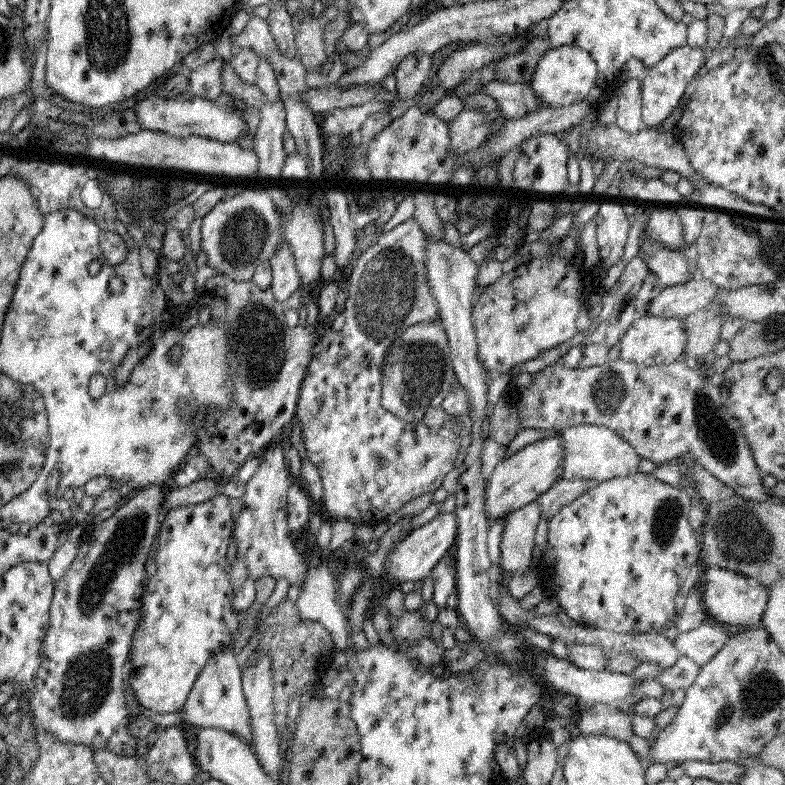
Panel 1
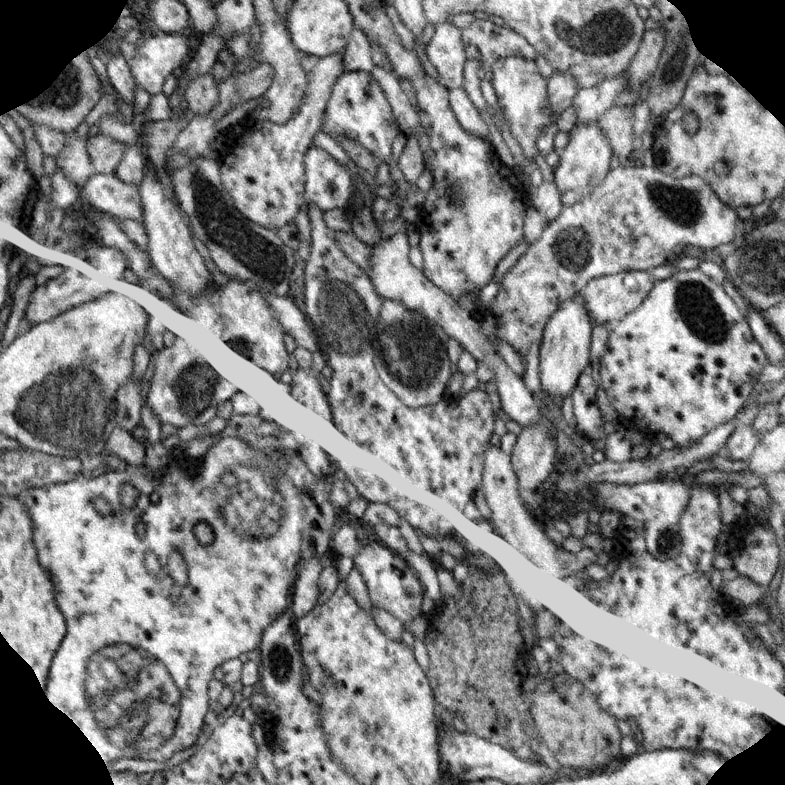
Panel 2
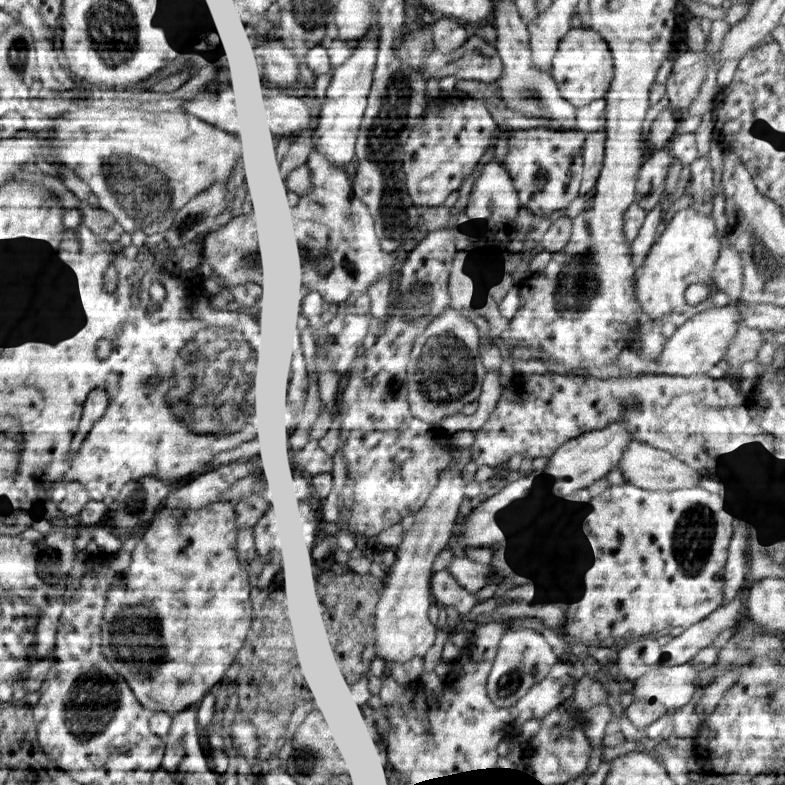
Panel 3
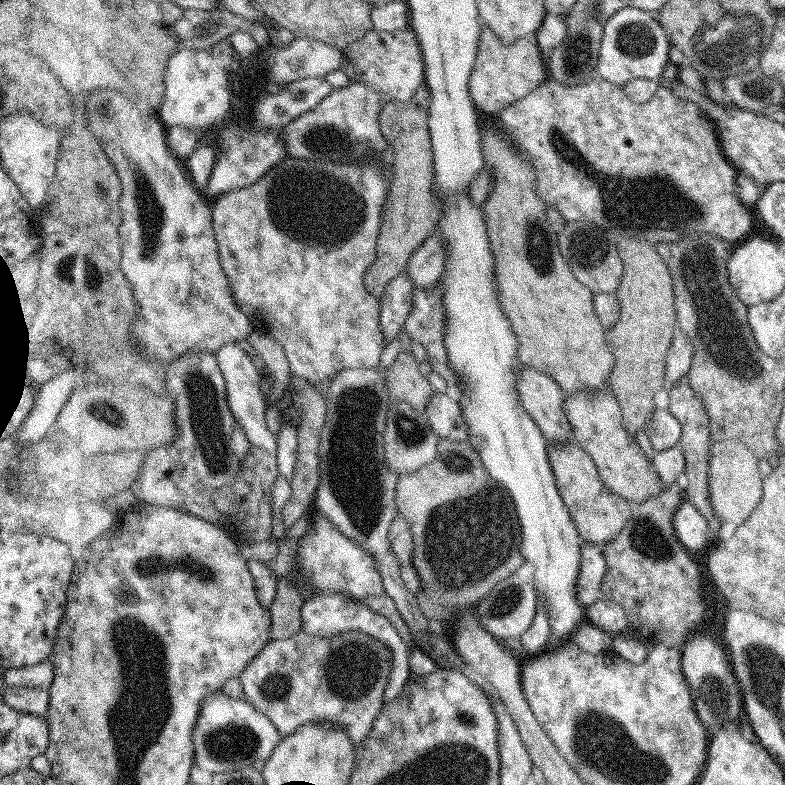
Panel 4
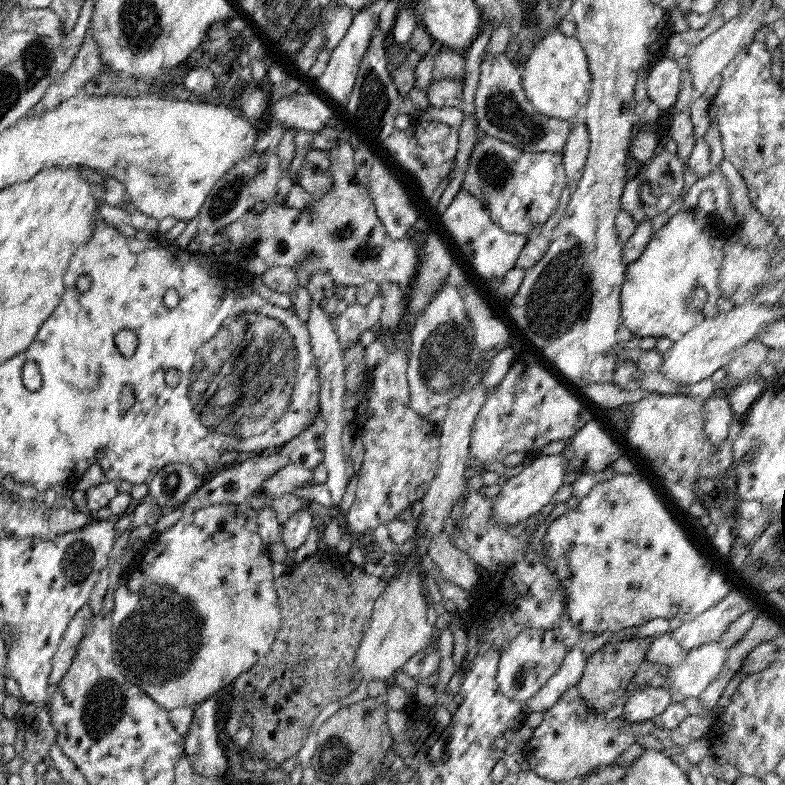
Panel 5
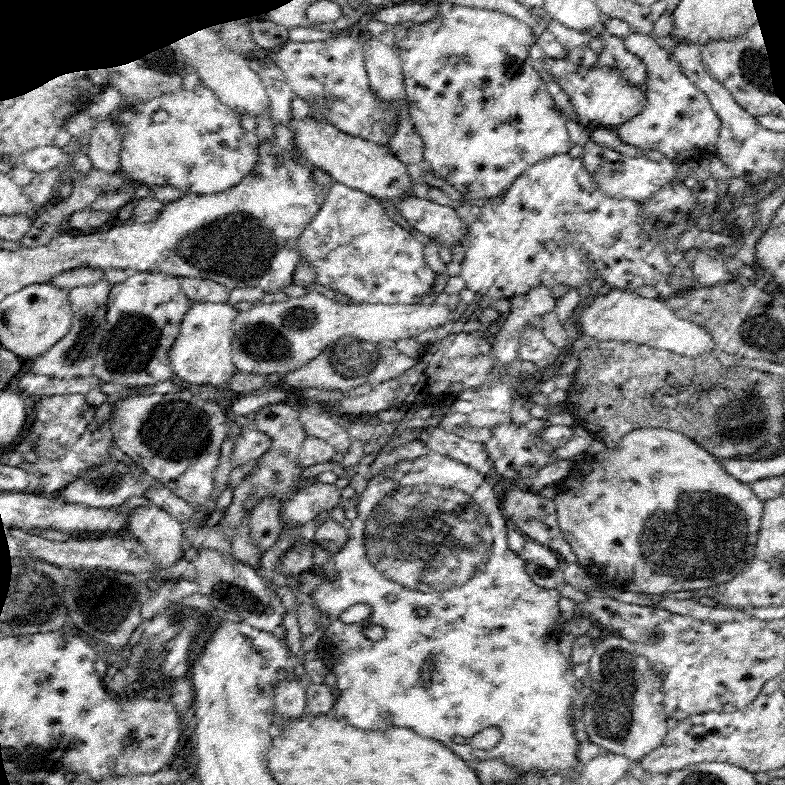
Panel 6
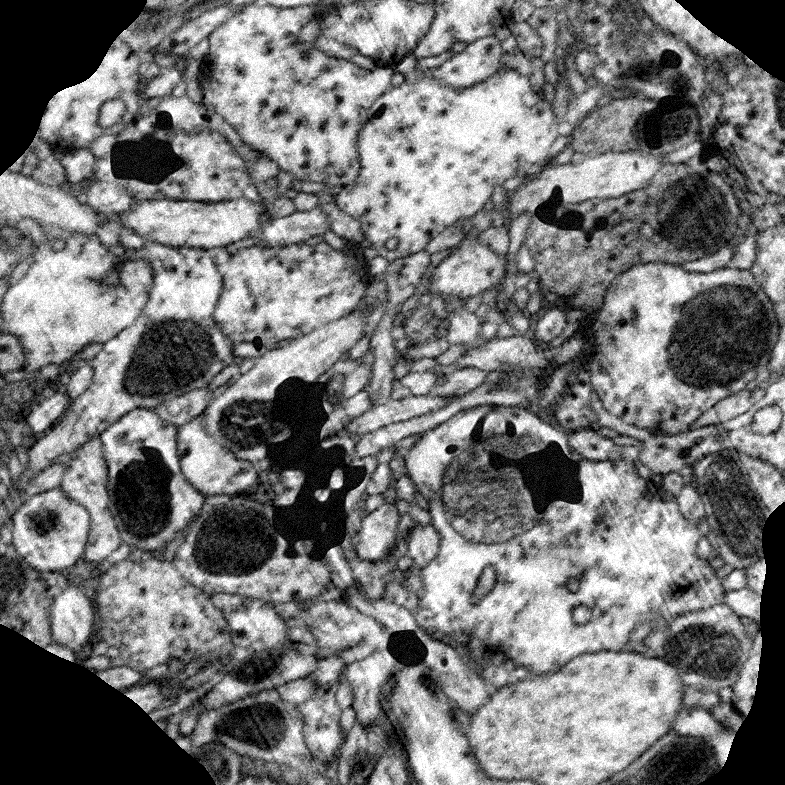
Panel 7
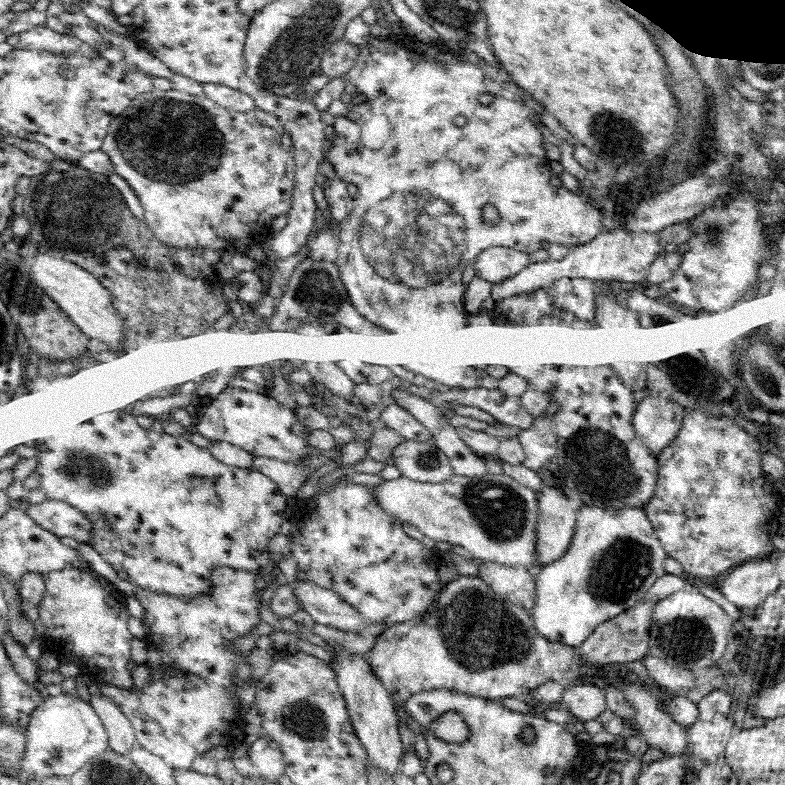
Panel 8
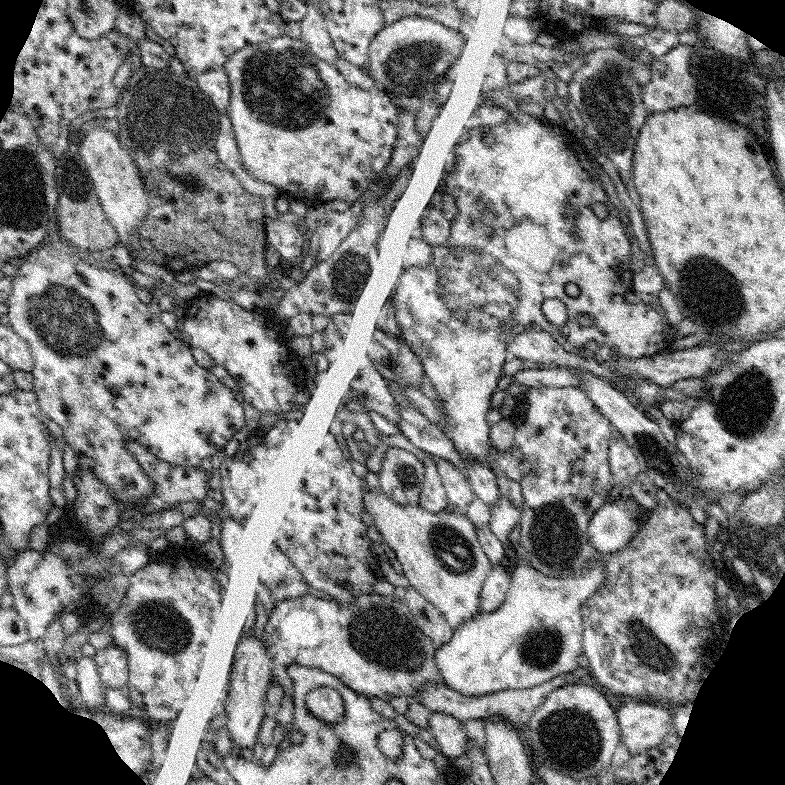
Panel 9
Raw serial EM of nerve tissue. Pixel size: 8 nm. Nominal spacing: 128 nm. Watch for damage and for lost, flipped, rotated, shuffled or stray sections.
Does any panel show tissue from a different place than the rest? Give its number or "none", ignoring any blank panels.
4

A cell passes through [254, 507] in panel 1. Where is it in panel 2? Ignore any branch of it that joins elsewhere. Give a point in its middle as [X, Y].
[391, 584]

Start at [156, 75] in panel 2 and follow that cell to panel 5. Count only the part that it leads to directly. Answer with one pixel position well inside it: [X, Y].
[454, 22]

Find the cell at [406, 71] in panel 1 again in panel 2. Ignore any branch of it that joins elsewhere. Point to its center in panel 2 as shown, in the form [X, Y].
[202, 95]

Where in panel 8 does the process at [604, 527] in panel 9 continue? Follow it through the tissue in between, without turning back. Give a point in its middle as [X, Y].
[657, 421]

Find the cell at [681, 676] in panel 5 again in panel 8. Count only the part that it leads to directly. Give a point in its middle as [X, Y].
[63, 734]

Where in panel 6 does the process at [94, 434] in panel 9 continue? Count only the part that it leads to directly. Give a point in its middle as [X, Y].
[553, 227]

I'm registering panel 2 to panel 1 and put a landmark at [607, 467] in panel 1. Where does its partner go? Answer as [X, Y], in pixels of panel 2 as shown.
[611, 309]

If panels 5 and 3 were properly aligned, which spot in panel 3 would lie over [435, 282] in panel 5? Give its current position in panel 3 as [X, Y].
[436, 294]

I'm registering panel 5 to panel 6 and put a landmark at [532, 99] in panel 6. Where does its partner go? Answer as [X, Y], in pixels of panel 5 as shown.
[644, 601]

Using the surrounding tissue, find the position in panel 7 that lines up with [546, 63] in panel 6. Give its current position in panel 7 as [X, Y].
[333, 34]

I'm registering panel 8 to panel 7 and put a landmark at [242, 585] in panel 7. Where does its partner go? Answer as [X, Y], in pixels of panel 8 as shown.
[638, 435]

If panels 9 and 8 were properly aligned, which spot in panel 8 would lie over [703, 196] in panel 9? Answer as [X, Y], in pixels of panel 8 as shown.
[576, 65]

